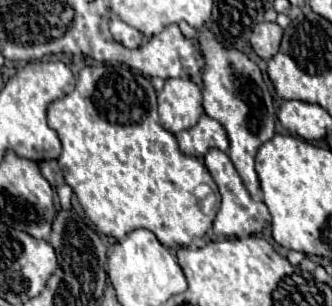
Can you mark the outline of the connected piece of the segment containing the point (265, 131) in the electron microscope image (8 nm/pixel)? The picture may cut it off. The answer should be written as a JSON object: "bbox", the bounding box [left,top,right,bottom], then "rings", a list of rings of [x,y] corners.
{"bbox":[178,22,276,196],"rings":[[[180,22],[178,26],[186,38],[198,42],[200,54],[204,58],[204,70],[202,70],[204,112],[224,126],[224,130],[230,138],[228,156],[230,156],[232,164],[236,166],[248,192],[254,196],[260,190],[258,176],[254,170],[254,158],[256,158],[258,146],[274,136],[274,124],[276,124],[276,114],[274,114],[274,104],[272,104],[268,84],[266,84],[258,64],[254,64],[244,52],[222,44],[214,36],[212,30],[208,30],[208,28],[196,30],[196,28],[188,26],[186,22]]]}

